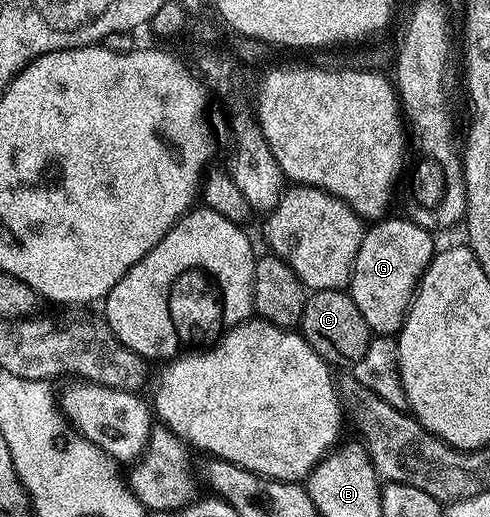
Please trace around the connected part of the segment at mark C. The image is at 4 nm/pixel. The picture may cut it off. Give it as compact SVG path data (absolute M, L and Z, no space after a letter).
M317 289L306 298L304 311L300 317L298 328L304 339L332 367L347 365L353 367L361 355L365 355L365 347L369 347L372 331L365 323L365 315L357 311L357 303L353 303L350 292L341 289Z

